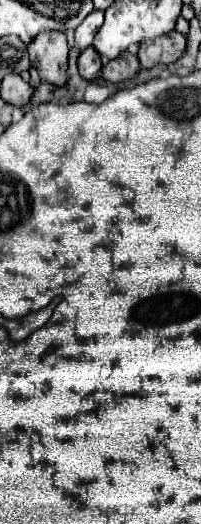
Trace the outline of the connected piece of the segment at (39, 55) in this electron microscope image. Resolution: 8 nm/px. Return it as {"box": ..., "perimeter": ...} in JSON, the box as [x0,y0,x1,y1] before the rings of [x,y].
{"box":[28,31,68,87],"perimeter":[[[46,31],[28,45],[32,67],[38,69],[40,79],[56,87],[64,87],[68,79],[68,43],[64,33]]]}

